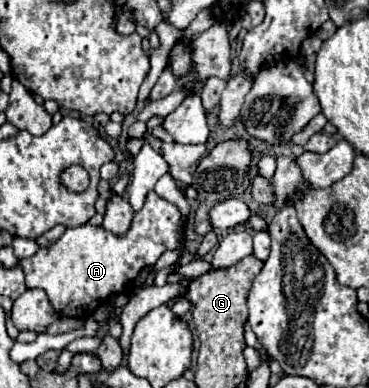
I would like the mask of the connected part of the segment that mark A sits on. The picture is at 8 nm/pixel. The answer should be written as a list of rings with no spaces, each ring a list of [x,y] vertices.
[[[152,190],[148,192],[142,210],[134,214],[126,234],[110,234],[104,226],[92,224],[68,228],[52,246],[40,248],[30,258],[22,258],[20,266],[26,276],[26,286],[44,290],[60,316],[82,318],[116,294],[128,292],[140,272],[154,266],[164,252],[178,250],[186,244],[188,238],[182,230],[180,208]]]

